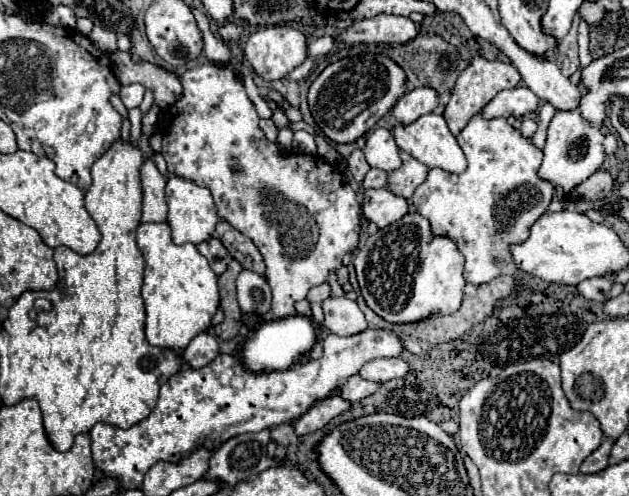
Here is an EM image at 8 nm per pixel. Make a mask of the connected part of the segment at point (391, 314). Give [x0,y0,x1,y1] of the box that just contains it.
[355,213,463,323]

